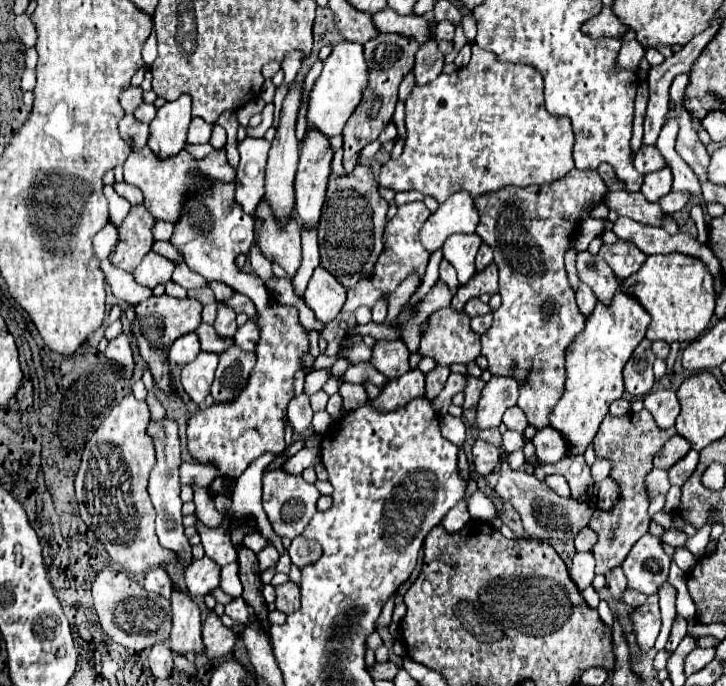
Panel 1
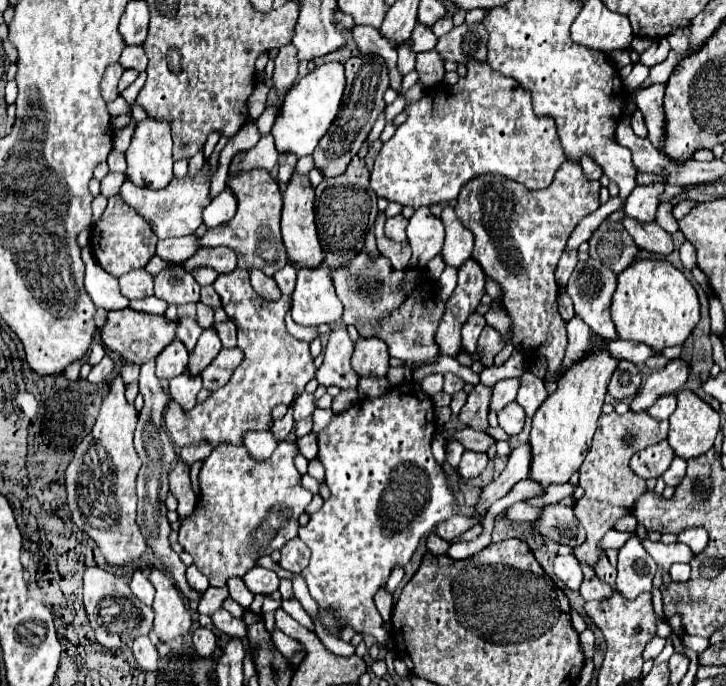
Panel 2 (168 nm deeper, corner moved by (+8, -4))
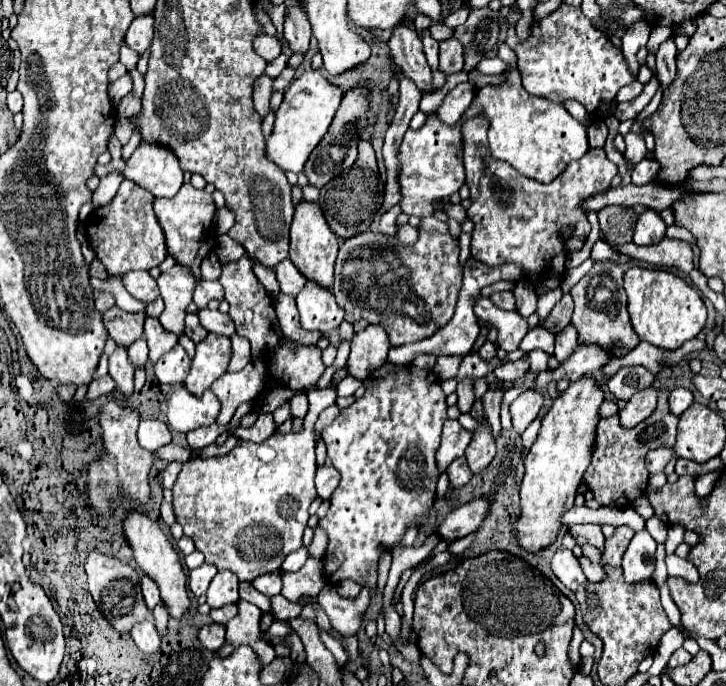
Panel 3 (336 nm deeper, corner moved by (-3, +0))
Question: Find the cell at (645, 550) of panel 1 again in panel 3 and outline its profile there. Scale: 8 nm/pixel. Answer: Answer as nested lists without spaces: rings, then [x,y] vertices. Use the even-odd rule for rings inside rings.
[[[638,531],[624,557],[622,557],[622,569],[624,569],[624,579],[628,583],[638,583],[638,581],[650,581],[654,573],[654,553],[656,553],[656,543],[650,537],[648,531]]]

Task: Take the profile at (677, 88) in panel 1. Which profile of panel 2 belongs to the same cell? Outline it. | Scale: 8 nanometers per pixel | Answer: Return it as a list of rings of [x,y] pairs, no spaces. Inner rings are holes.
[[[685,27],[685,29],[677,29],[677,31],[673,31],[667,39],[669,39],[671,49],[677,51],[677,55],[681,55],[681,53],[685,53],[687,47],[689,47],[689,29],[687,29],[687,27]]]

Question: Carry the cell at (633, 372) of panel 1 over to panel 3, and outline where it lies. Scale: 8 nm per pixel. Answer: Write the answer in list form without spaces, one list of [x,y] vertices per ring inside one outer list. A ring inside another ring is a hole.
[[[622,367],[610,381],[608,381],[608,389],[610,393],[620,399],[620,401],[628,401],[636,391],[648,389],[654,383],[654,373],[650,373],[644,367]]]

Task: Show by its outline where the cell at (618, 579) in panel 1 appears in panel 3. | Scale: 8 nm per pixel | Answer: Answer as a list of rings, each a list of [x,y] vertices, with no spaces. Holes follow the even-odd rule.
[[[616,527],[616,531],[612,533],[612,537],[606,539],[606,547],[604,547],[604,561],[612,563],[612,565],[620,565],[620,559],[632,539],[634,531],[630,527]]]

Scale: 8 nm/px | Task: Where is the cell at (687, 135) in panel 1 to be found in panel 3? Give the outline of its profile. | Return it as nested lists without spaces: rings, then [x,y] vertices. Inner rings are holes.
[[[668,37],[656,51],[656,71],[662,87],[668,87],[676,75],[676,55],[678,49],[672,37]]]

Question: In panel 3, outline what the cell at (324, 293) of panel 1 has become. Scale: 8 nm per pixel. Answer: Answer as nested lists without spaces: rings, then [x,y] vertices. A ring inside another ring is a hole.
[[[310,281],[296,295],[296,307],[300,313],[300,325],[308,331],[320,331],[326,335],[344,321],[344,311],[340,311],[332,293]]]

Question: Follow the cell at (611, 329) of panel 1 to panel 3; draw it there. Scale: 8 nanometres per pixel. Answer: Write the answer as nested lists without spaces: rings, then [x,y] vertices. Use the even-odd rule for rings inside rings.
[[[582,377],[576,383],[570,383],[570,387],[558,399],[554,399],[552,409],[544,415],[538,437],[532,443],[532,447],[524,459],[524,477],[520,483],[520,515],[518,515],[516,523],[512,525],[516,541],[524,551],[540,553],[542,549],[552,545],[560,533],[564,511],[574,507],[576,489],[578,489],[582,475],[588,469],[588,463],[592,459],[590,447],[594,441],[594,429],[598,425],[598,407],[602,405],[602,401],[604,401],[604,395],[602,395],[600,387],[592,379]]]

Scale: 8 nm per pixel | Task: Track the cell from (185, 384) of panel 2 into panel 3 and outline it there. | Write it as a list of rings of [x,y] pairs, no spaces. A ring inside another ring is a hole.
[[[178,387],[168,399],[168,423],[174,431],[188,433],[192,429],[212,425],[220,413],[220,401],[212,391],[206,391],[200,399],[188,395],[188,391]]]

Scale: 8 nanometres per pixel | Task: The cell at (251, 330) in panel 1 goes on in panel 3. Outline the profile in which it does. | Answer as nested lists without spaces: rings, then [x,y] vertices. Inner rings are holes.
[[[200,309],[198,311],[198,319],[200,319],[200,325],[206,331],[212,331],[212,333],[218,333],[218,335],[226,335],[226,337],[230,337],[234,333],[232,319],[228,319],[228,315],[224,315],[220,311]]]

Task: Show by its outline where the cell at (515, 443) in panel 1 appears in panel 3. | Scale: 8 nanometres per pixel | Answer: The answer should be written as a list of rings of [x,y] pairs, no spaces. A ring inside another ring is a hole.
[[[448,419],[448,421],[444,423],[442,443],[440,443],[440,449],[436,451],[436,465],[438,465],[440,473],[444,473],[446,467],[448,467],[454,459],[462,457],[462,453],[464,453],[466,447],[468,447],[468,443],[472,441],[470,437],[472,437],[470,431],[462,429],[458,421]]]

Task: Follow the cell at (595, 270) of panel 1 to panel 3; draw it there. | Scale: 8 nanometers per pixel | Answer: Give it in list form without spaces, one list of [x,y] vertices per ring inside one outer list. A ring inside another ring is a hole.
[[[598,261],[590,269],[586,277],[580,279],[578,285],[572,287],[570,295],[576,303],[574,315],[572,315],[572,325],[578,331],[578,343],[580,345],[600,345],[606,353],[612,357],[624,357],[628,351],[632,351],[640,339],[634,333],[628,311],[626,311],[626,295],[622,287],[622,267],[612,261]]]

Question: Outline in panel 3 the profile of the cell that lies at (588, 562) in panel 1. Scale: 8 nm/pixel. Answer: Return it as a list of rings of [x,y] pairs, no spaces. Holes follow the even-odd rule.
[[[564,547],[556,549],[556,553],[550,561],[550,567],[552,567],[552,573],[556,575],[556,579],[562,581],[572,591],[576,591],[580,583],[586,583],[584,573],[580,571],[580,563],[576,563],[574,553]]]

